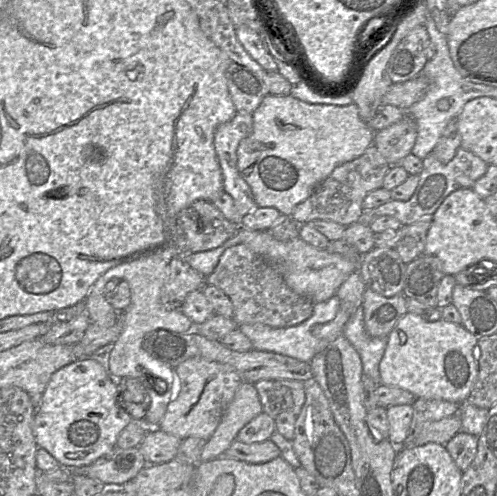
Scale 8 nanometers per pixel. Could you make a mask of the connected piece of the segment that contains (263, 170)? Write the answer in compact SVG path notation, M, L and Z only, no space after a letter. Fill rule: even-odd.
M266 95L252 113L253 131L237 149L237 167L252 190L257 207L276 208L291 216L295 206L306 200L339 165L361 156L373 144L374 131L359 117L357 106L309 104L290 95Z

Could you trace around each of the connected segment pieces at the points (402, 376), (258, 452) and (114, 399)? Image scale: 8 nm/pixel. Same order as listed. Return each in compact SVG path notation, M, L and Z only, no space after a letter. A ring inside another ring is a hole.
M406 313L387 336L387 346L379 364L379 384L409 391L416 398L466 402L478 376L478 341L462 324L442 318L429 322L416 314Z
M269 439L251 444L235 440L221 457L241 460L249 464L262 464L280 456L279 447Z
M104 351L79 358L51 375L34 413L33 432L37 446L48 451L61 467L81 467L93 463L112 450L119 433L131 419L119 403L116 379L108 372Z

